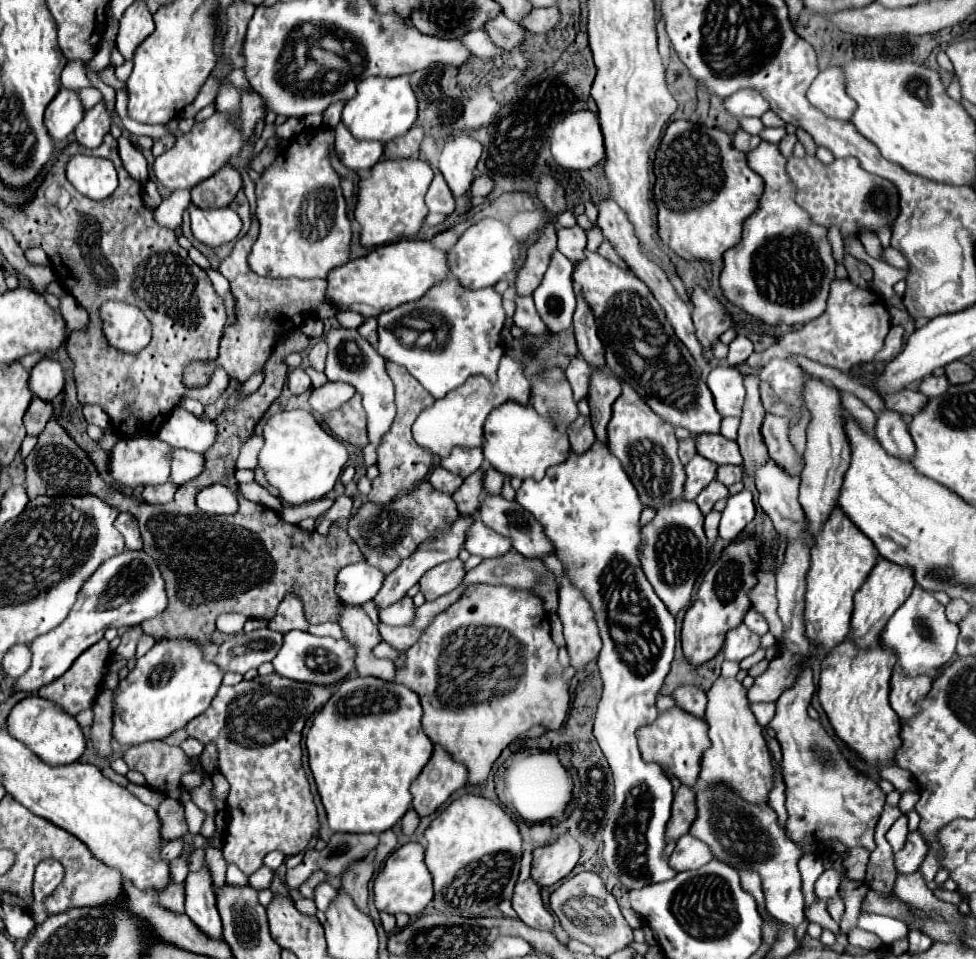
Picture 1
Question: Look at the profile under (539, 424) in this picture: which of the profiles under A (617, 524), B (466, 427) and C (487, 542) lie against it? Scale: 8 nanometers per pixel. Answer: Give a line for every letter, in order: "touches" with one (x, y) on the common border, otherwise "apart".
A: touches (547, 469)
B: touches (494, 409)
C: apart

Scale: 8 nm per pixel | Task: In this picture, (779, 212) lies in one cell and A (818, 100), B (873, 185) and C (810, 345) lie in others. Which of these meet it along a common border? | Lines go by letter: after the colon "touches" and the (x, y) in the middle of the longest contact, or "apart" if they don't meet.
A: apart
B: touches (796, 202)
C: touches (825, 303)

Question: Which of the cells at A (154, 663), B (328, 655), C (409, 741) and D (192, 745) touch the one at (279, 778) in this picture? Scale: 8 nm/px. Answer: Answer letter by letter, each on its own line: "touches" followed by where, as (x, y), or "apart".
A: touches (206, 708)
B: touches (301, 682)
C: touches (325, 703)
D: touches (197, 740)

